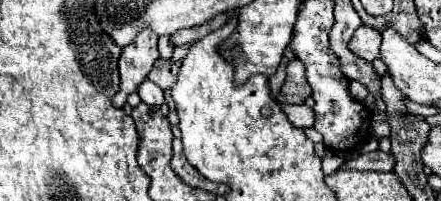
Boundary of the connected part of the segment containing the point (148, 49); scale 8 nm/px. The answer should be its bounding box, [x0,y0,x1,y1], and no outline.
[112,29,160,109]

